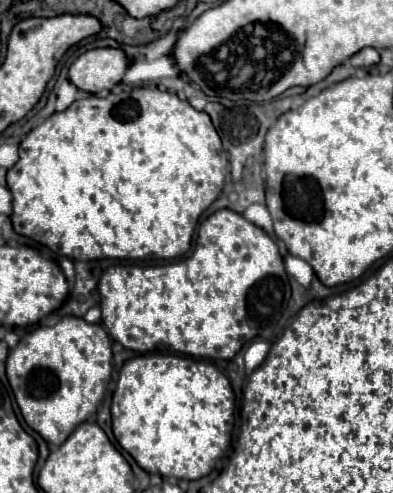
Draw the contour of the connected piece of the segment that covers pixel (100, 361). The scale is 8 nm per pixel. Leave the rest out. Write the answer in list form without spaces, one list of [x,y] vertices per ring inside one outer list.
[[[64,317],[56,325],[40,325],[26,333],[20,343],[10,349],[6,361],[6,377],[14,391],[16,403],[28,427],[42,435],[50,445],[62,445],[68,435],[96,413],[98,403],[104,397],[106,385],[112,373],[112,343],[102,325],[90,325],[80,317]]]

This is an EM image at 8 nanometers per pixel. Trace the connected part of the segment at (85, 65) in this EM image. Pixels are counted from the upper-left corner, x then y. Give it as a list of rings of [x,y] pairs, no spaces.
[[[92,49],[70,65],[68,79],[80,91],[100,95],[122,81],[126,67],[128,59],[120,49]]]

